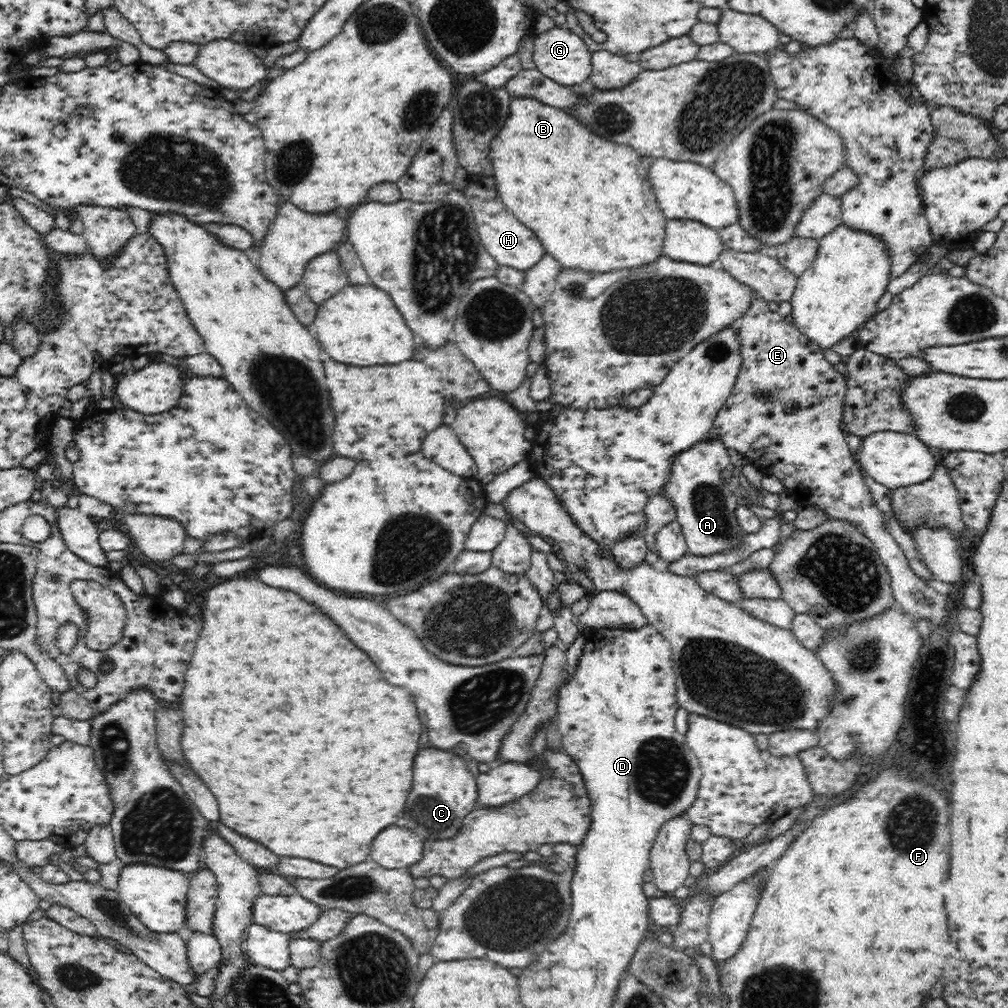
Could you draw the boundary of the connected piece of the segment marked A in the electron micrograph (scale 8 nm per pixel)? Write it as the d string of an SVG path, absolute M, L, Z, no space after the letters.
M717 438L698 441L692 448L682 450L672 456L670 479L660 494L666 495L674 505L675 520L682 529L687 549L692 554L716 554L720 550L728 550L742 542L742 532L734 510L738 505L739 495L723 488L720 472L730 464L727 446Z

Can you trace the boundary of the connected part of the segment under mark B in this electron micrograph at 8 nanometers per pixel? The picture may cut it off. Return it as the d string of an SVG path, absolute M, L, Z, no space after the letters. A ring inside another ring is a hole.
M522 97L511 100L504 126L502 126L502 130L498 131L498 136L492 140L491 152L494 152L494 154L491 154L491 160L492 164L494 164L496 186L498 186L500 196L504 198L504 204L506 204L508 212L512 212L516 218L520 218L522 224L530 226L530 230L538 236L538 240L546 248L545 252L552 254L564 269L586 270L587 273L610 272L610 270L622 270L622 268L650 264L664 255L663 242L667 218L658 204L654 187L647 178L647 170L642 165L642 157L634 148L614 144L614 142L606 142L604 138L598 138L596 134L586 130L586 126L582 126L568 112L552 108L552 106L546 106L546 104L540 104L538 100L532 100L532 98Z

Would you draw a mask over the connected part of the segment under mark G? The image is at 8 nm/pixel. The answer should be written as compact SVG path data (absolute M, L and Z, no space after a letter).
M556 26L539 34L535 39L533 48L534 68L562 86L574 86L592 76L592 53L587 44L577 34L574 34L565 26Z

